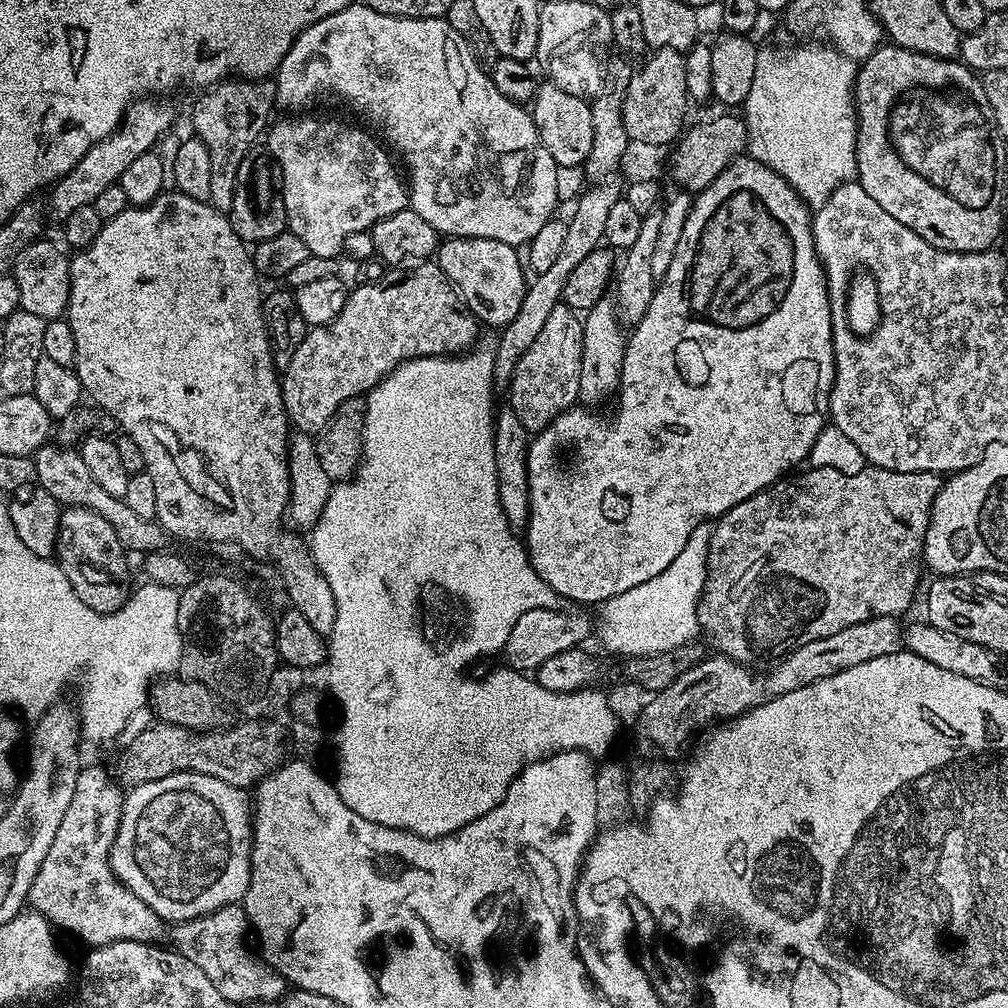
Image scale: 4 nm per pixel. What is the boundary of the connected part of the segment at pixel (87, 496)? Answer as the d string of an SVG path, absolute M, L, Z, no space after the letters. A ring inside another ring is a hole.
M49 442L36 451L32 461L36 467L35 483L39 488L46 490L46 494L50 494L61 506L85 508L94 510L94 514L102 514L102 518L110 522L114 534L118 534L118 542L122 542L129 553L147 554L161 551L165 547L166 533L159 523L147 520L142 514L134 514L134 510L130 510L130 506L126 506L121 497L106 494L106 489L94 482L90 469L86 467L86 462L82 462L76 448L64 448L61 444Z

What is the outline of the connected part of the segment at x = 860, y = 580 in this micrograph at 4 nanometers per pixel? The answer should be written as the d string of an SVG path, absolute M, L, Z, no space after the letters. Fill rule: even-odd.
M866 466L861 472L842 472L839 468L809 467L808 472L801 471L797 480L785 478L777 480L758 494L738 502L730 511L715 521L712 529L712 542L708 551L708 577L704 583L704 592L700 595L698 622L700 632L712 639L712 644L721 656L737 660L739 664L760 666L763 660L783 658L806 642L818 638L830 638L846 626L866 622L875 616L903 617L903 612L912 604L916 596L916 587L920 584L921 557L924 555L924 543L930 526L932 503L940 490L941 477L935 472L899 472L875 466Z

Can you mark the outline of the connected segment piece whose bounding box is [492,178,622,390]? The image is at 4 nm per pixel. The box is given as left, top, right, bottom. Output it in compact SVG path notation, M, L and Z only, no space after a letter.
M609 178L593 183L592 188L588 188L576 200L576 205L572 208L572 217L566 220L566 238L562 242L562 250L558 253L558 258L554 266L545 272L537 272L531 277L530 283L525 287L522 306L518 310L518 315L514 317L514 322L505 324L499 333L500 341L494 344L496 357L494 358L494 374L492 375L495 387L500 390L507 389L512 382L512 375L526 350L530 350L534 338L538 338L538 333L542 331L542 326L546 326L546 321L550 318L550 313L554 311L554 306L562 302L566 278L570 278L571 271L578 266L586 254L590 254L595 248L601 247L606 230L608 211L614 206L614 202L622 199L622 184L616 178Z

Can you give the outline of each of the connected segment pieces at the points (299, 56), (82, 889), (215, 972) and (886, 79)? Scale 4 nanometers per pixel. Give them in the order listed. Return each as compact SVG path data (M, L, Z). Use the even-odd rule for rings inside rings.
M353 2L349 8L338 10L338 14L330 14L314 22L292 41L290 50L280 59L280 65L276 67L274 83L279 107L296 108L292 110L303 109L300 107L319 92L333 92L334 95L341 96L365 120L363 123L373 133L379 134L393 149L396 147L400 151L401 158L408 163L406 187L410 193L410 207L418 214L422 214L422 218L426 218L426 222L430 222L430 226L434 226L437 233L445 237L494 238L498 242L524 246L534 238L534 234L538 234L538 230L542 230L542 226L546 226L548 220L557 215L556 195L560 192L559 174L561 173L558 171L554 158L539 140L538 130L535 128L529 109L523 104L515 104L510 98L506 98L506 94L498 91L498 86L494 86L491 75L485 71L480 61L476 59L476 55L466 46L462 34L458 34L458 30L454 30L454 26L450 26L446 18L411 20L401 16L387 16L370 10L362 2Z
M81 767L74 782L74 794L70 798L70 806L66 806L66 814L58 825L58 834L54 834L54 842L50 842L50 850L46 850L46 858L42 858L42 866L38 866L38 874L34 874L34 882L28 891L27 903L31 911L40 912L48 919L52 927L61 933L69 932L77 936L87 946L113 944L119 940L133 940L147 944L160 944L163 941L166 921L138 894L134 894L127 886L116 878L112 869L112 843L118 832L125 793L121 785L104 768Z
M227 904L205 916L193 920L182 920L172 932L171 947L182 958L190 958L210 982L218 989L218 994L228 1000L229 1005L266 1003L277 1000L286 992L286 981L259 951L248 945L250 925L248 915L240 904Z
M885 43L862 62L856 74L854 89L856 106L856 176L858 183L890 214L898 218L902 226L910 226L914 234L926 238L930 246L947 252L986 252L1000 236L1000 227L1004 224L1004 180L1000 177L1000 155L1004 152L1005 137L1001 136L995 120L992 119L992 107L986 98L984 81L973 69L959 59L943 60L930 54L918 54L914 50L899 48L897 44Z

